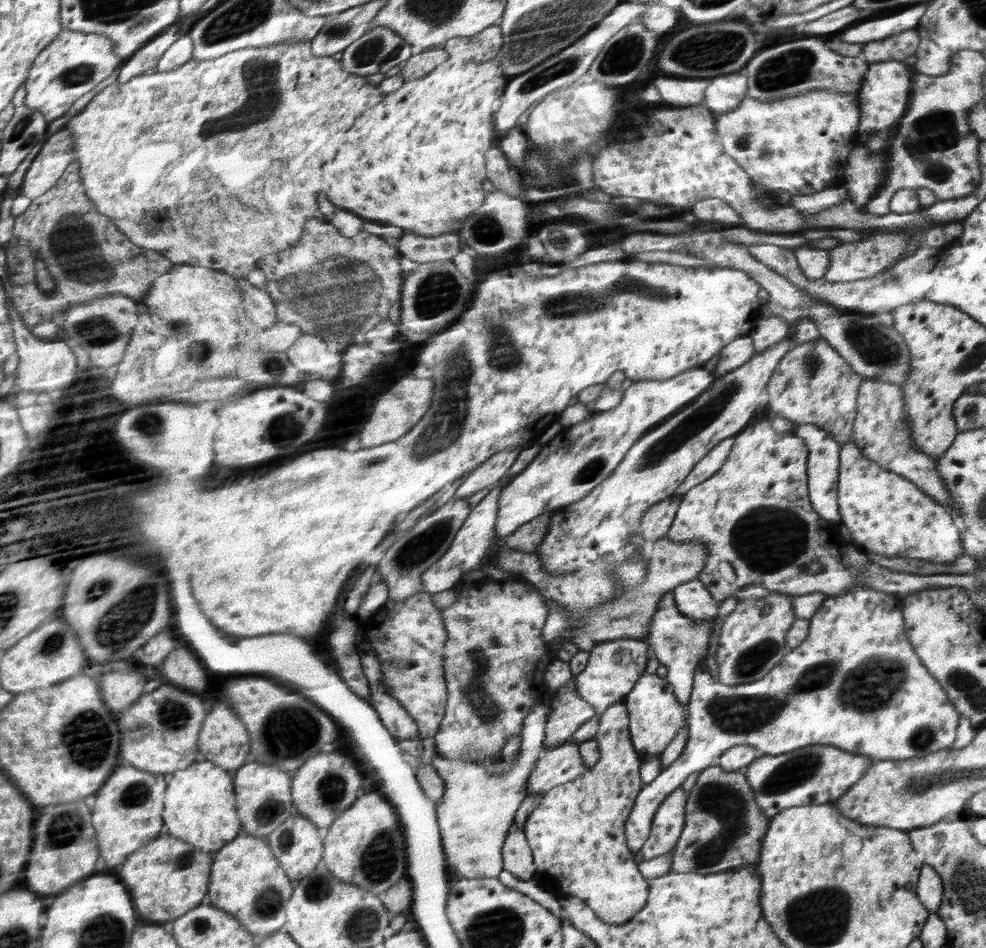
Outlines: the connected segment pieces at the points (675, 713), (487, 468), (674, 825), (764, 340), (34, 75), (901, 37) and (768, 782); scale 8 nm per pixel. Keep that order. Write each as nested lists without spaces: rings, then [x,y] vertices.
[[[644,674],[638,678],[634,688],[626,694],[624,702],[630,717],[631,740],[644,762],[650,757],[660,756],[679,730],[686,725],[683,704],[675,696],[671,683],[658,675]]]
[[[508,447],[504,451],[492,455],[487,462],[482,463],[466,476],[466,480],[456,489],[451,500],[466,500],[490,484],[504,478],[520,452],[518,447]]]
[[[682,786],[663,800],[652,818],[651,834],[640,850],[644,860],[664,856],[676,848],[686,826],[686,806],[687,795]]]
[[[784,317],[761,318],[750,330],[750,337],[754,342],[754,355],[764,352],[764,349],[778,344],[792,331],[792,321]]]
[[[65,28],[32,67],[31,76],[24,85],[26,106],[40,110],[49,123],[54,122],[68,114],[76,100],[96,90],[106,78],[110,78],[118,68],[122,68],[126,61],[115,51],[115,42],[110,36]]]
[[[915,29],[898,32],[888,40],[878,40],[876,44],[864,44],[862,59],[868,63],[883,62],[883,60],[905,60],[915,54],[919,46],[919,35]]]
[[[812,744],[783,755],[763,754],[743,772],[755,792],[759,808],[770,821],[788,808],[834,803],[870,771],[872,762],[873,759],[868,756],[844,752],[842,748],[834,748],[828,744]]]

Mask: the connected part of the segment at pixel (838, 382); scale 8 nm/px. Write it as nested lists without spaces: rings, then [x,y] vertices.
[[[814,338],[810,342],[796,345],[779,366],[768,383],[768,408],[770,416],[782,416],[797,424],[813,424],[831,433],[841,445],[854,439],[855,416],[858,414],[859,388],[863,377],[859,375],[824,338]]]

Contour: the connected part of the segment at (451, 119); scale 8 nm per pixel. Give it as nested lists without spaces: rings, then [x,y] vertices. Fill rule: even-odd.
[[[451,54],[447,62],[440,64],[428,75],[411,82],[404,81],[400,88],[388,93],[383,102],[378,103],[371,110],[364,111],[364,114],[355,120],[355,124],[350,130],[343,135],[336,136],[337,142],[332,149],[332,154],[323,166],[322,188],[328,199],[338,209],[350,211],[356,216],[362,216],[362,218],[368,218],[368,220],[378,220],[378,223],[396,225],[404,230],[422,234],[422,236],[438,236],[447,232],[460,235],[463,224],[476,210],[483,206],[484,196],[486,196],[486,192],[482,190],[482,182],[486,180],[487,175],[487,172],[484,172],[484,154],[487,154],[493,146],[495,112],[499,111],[502,96],[506,94],[504,91],[506,76],[500,70],[502,68],[500,63],[503,62],[503,59],[505,59],[504,54],[500,54],[492,57],[488,64],[480,62],[480,66],[478,66],[474,59],[464,59],[464,57]]]

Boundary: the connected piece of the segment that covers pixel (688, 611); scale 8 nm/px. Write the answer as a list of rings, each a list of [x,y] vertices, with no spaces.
[[[699,579],[689,580],[674,590],[680,612],[690,619],[700,620],[718,614],[718,602],[711,591]]]

